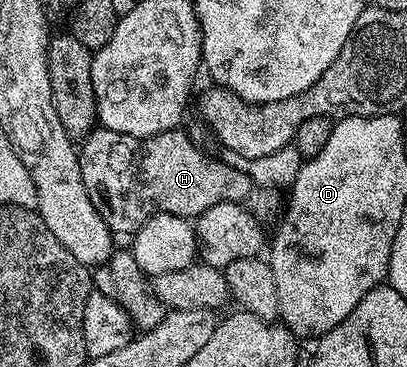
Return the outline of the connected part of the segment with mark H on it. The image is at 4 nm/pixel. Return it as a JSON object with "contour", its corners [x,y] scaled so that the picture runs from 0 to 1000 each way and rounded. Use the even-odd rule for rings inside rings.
{"contour":[[[233,346],[194,395],[189,431],[194,466],[204,477],[204,510],[214,510],[214,531],[224,553],[233,553],[233,575],[263,608],[263,619],[283,640],[324,640],[337,632],[361,597],[386,580],[418,580],[457,597],[482,597],[509,564],[528,553],[565,548],[597,559],[624,591],[654,597],[671,578],[688,572],[695,548],[681,540],[683,518],[671,510],[639,515],[634,496],[614,482],[600,458],[580,460],[553,439],[531,439],[511,428],[459,365],[445,362],[442,349],[400,357],[378,373],[324,373],[292,357],[273,357],[256,346]]]}

